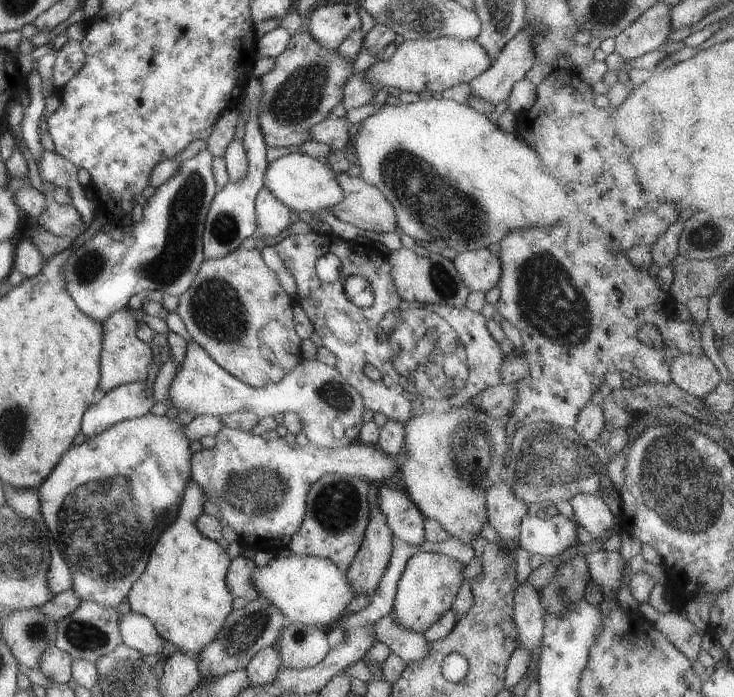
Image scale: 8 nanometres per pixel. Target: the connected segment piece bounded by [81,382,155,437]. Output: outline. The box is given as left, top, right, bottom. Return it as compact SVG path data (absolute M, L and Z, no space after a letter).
M145 382L117 386L96 404L89 405L81 420L81 431L87 437L98 436L118 422L150 413L154 405L152 388Z

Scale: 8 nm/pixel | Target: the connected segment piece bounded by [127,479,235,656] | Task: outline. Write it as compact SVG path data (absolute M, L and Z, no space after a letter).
M191 479L176 520L158 537L146 570L127 596L131 611L150 619L163 639L176 644L180 653L196 656L216 640L226 616L233 611L235 598L226 588L226 572L231 562L227 549L202 536L196 528L206 498L204 488Z

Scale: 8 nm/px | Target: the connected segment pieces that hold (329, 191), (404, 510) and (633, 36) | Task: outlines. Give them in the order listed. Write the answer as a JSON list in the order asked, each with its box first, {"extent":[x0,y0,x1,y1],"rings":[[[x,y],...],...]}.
[{"extent":[264,152,344,212],"rings":[[[296,152],[282,156],[268,164],[264,172],[264,186],[295,212],[318,212],[330,210],[344,200],[344,192],[336,180],[336,174],[326,160],[312,158],[310,155]]]},{"extent":[377,484,426,546],"rings":[[[380,484],[377,496],[380,510],[384,512],[395,537],[412,546],[426,541],[425,516],[406,492]]]},{"extent":[615,2,673,60],"rings":[[[662,2],[643,12],[626,30],[615,36],[615,51],[624,60],[634,60],[658,49],[673,32],[672,6]]]}]

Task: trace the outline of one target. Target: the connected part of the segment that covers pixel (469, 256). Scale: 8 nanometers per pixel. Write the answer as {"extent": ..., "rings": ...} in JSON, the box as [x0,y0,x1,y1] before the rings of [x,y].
{"extent":[453,249,501,294],"rings":[[[489,249],[471,250],[457,254],[453,263],[462,282],[470,288],[470,292],[481,291],[486,294],[497,286],[501,272],[501,258],[492,254]]]}

